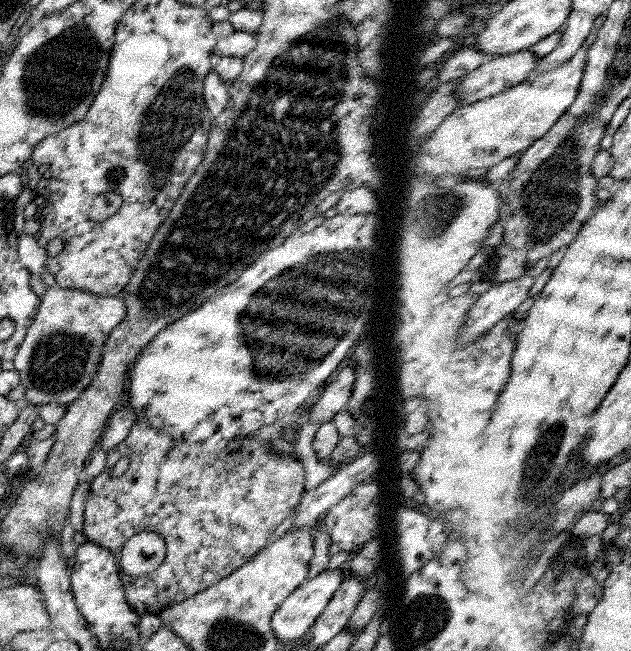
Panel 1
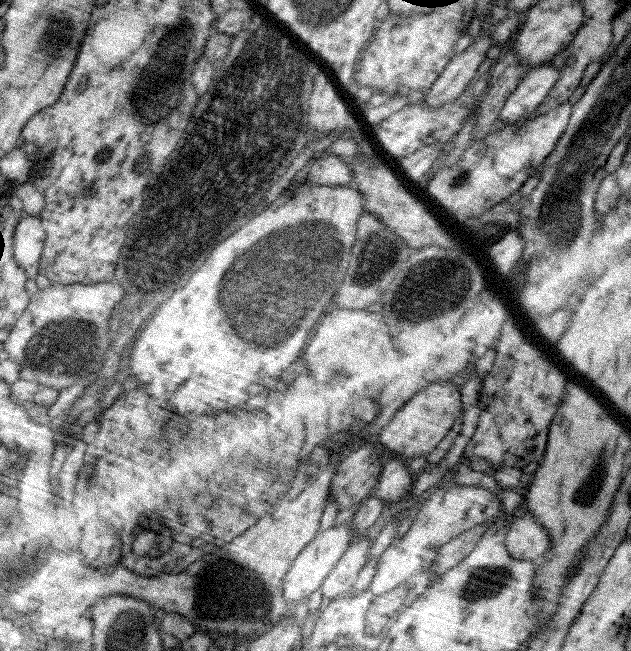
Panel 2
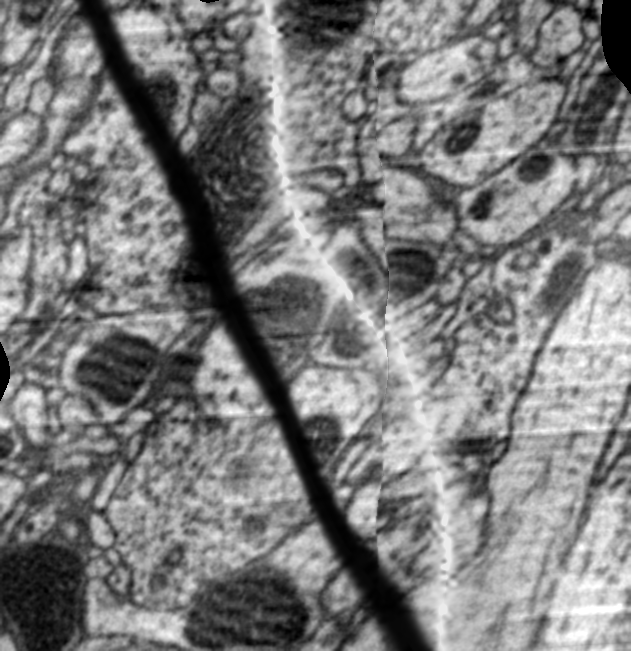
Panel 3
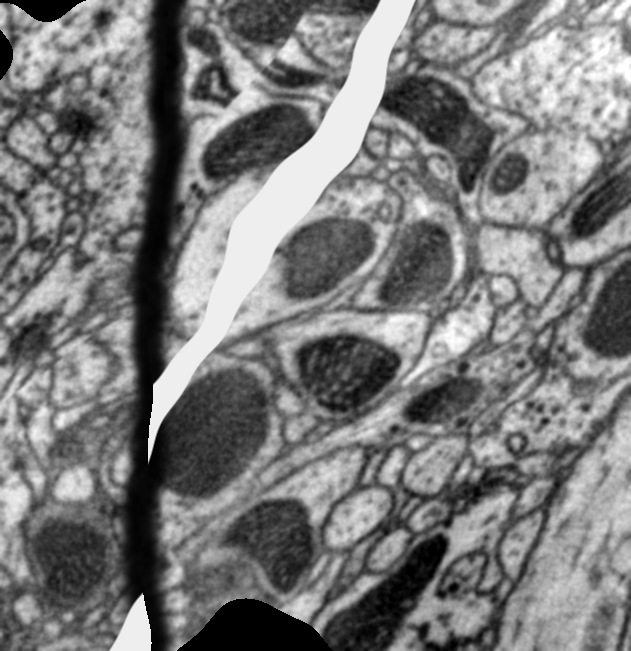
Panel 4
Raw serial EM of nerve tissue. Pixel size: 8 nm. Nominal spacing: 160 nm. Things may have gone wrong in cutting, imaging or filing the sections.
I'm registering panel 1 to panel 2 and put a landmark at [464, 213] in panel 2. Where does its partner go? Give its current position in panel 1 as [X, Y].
[450, 177]

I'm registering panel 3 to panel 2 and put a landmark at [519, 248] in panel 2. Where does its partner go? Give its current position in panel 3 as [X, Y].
[536, 190]

